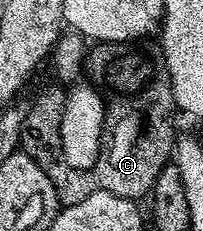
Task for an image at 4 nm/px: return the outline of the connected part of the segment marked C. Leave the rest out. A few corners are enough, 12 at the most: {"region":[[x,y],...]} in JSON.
{"region":[[95,43],[97,163],[61,151],[62,92],[26,106],[22,152],[64,206],[146,198],[172,160],[175,96],[158,52]]}

